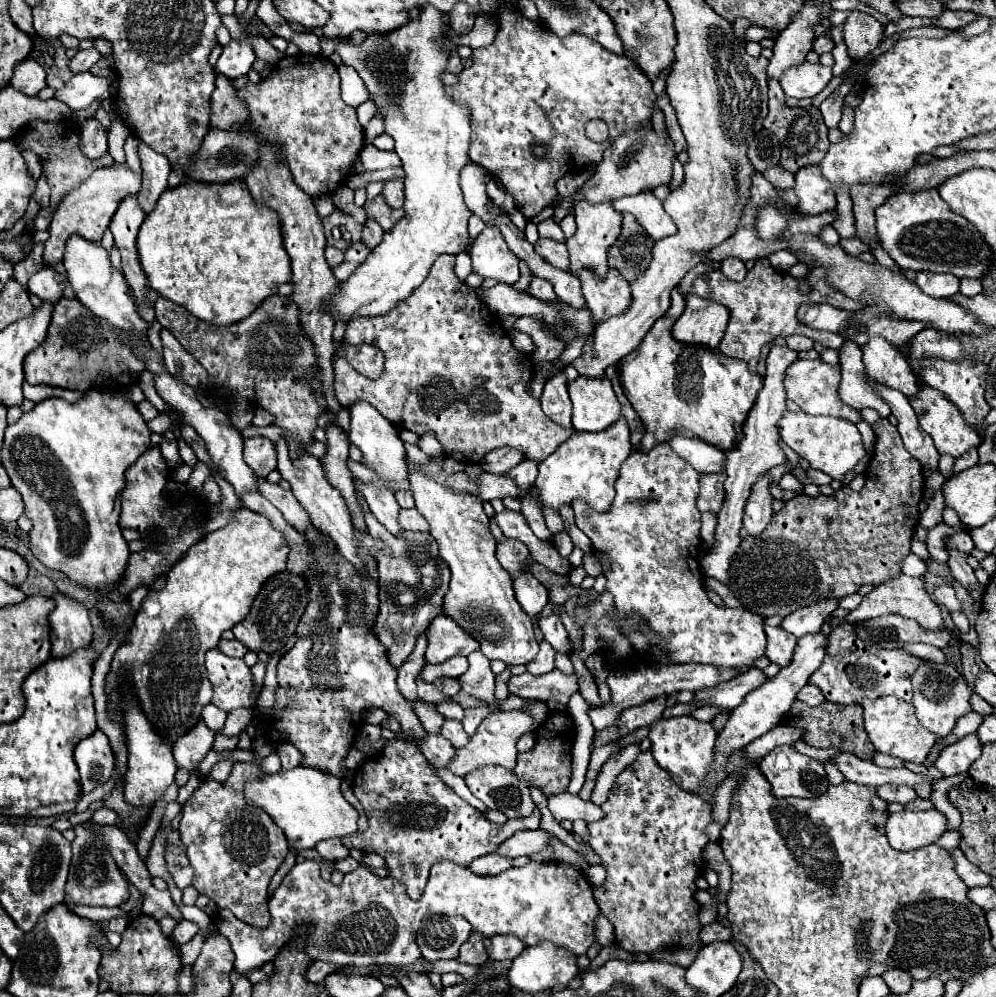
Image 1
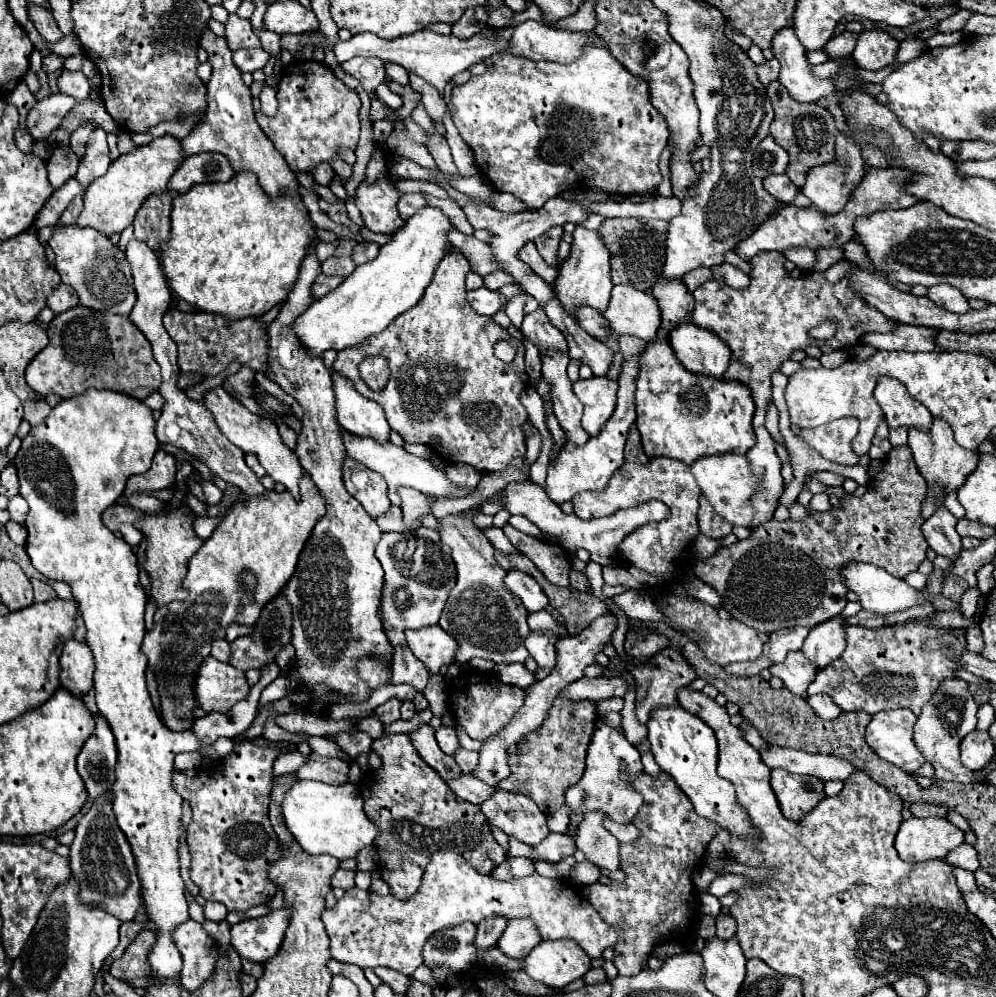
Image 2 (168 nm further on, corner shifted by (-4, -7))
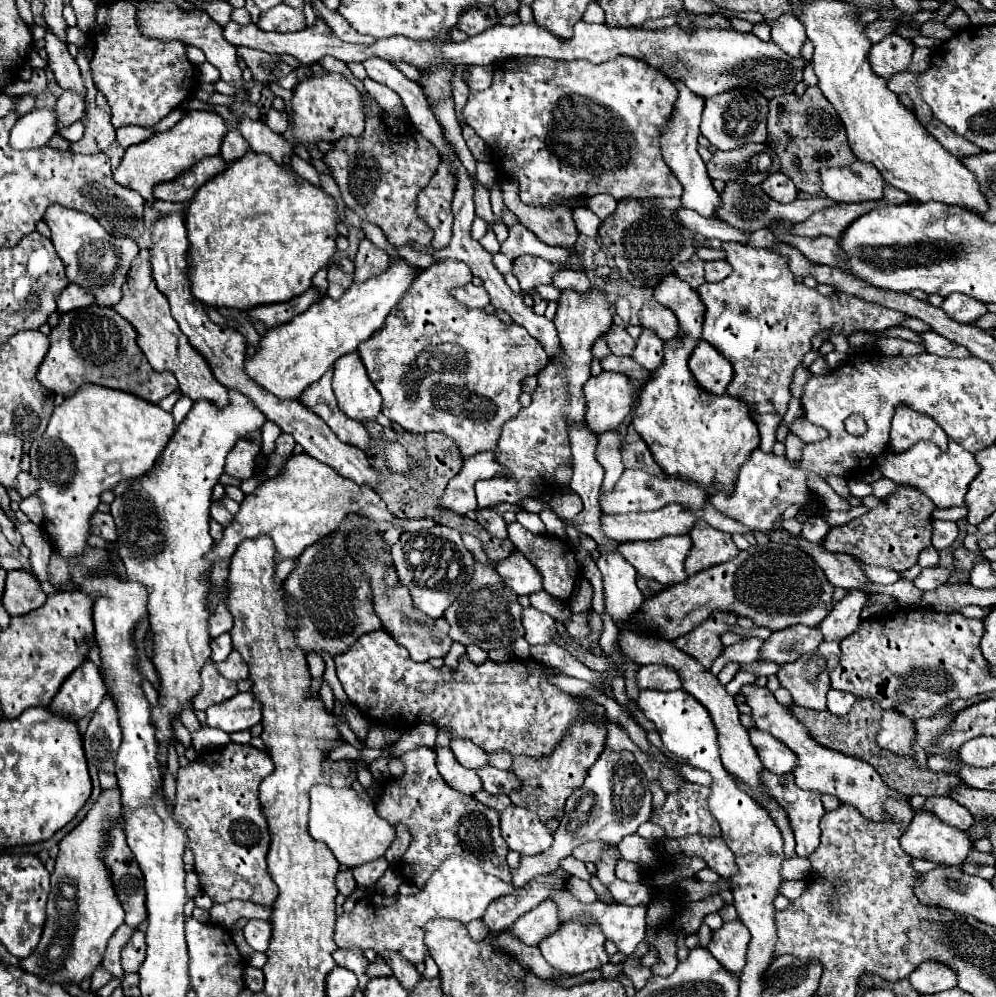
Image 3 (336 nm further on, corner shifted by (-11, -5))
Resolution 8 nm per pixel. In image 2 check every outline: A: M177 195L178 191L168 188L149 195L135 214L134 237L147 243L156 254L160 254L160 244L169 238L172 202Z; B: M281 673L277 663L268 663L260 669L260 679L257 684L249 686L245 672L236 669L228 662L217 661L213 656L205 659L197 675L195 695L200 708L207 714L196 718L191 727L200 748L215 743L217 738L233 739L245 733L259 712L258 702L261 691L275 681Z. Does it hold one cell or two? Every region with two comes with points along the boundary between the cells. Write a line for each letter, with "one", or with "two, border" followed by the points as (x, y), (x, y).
A: one
B: two, border (250, 686), (246, 696), (226, 712), (212, 711), (207, 714)

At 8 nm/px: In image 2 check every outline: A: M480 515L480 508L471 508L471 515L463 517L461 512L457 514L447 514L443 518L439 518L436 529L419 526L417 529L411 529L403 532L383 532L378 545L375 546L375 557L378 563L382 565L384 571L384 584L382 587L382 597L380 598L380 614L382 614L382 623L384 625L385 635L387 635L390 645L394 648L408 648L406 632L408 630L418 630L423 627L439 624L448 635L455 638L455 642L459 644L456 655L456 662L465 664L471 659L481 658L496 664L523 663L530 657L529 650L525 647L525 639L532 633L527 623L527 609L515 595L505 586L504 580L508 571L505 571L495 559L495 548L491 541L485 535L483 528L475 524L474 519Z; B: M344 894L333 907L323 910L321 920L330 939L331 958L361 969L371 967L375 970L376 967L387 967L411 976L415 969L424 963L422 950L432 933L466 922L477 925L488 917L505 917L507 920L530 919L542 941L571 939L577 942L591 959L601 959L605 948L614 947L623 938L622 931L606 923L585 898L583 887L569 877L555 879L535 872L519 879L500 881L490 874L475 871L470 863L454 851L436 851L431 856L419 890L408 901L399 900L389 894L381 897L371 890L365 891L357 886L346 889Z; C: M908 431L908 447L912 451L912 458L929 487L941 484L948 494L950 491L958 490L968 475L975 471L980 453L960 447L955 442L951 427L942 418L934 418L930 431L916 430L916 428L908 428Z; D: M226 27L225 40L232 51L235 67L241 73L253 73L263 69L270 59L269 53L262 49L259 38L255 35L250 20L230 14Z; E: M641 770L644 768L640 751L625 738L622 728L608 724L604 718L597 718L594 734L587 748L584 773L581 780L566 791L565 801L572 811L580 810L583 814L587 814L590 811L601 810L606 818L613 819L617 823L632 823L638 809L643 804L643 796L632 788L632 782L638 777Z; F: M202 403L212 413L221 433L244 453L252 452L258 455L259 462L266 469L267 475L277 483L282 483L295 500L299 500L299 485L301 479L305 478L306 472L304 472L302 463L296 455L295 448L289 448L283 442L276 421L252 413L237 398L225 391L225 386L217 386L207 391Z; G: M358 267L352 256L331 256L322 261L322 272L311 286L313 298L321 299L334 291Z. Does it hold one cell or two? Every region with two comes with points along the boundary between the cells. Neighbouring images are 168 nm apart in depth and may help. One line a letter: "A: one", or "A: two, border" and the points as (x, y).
A: two, border (436, 529), (439, 539), (450, 548), (456, 573), (455, 583), (448, 592), (438, 623)
B: one
C: one
D: two, border (260, 46), (240, 47), (232, 51)
E: one
F: one
G: two, border (322, 273), (342, 275), (345, 278)

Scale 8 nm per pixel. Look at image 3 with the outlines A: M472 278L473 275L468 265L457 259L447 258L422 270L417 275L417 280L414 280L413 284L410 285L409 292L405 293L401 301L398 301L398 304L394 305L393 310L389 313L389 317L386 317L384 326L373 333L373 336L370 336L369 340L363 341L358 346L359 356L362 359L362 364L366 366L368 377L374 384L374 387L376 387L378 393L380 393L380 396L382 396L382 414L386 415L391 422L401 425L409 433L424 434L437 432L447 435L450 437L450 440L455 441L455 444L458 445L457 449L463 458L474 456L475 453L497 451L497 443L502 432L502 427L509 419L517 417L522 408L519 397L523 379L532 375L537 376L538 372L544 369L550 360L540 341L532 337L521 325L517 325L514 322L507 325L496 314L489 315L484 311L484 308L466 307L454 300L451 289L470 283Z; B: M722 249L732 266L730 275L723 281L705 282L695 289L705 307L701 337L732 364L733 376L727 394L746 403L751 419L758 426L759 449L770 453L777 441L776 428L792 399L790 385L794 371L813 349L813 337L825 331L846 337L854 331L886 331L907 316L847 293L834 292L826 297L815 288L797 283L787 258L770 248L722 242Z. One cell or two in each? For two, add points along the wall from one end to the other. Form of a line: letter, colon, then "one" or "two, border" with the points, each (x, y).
A: one
B: one

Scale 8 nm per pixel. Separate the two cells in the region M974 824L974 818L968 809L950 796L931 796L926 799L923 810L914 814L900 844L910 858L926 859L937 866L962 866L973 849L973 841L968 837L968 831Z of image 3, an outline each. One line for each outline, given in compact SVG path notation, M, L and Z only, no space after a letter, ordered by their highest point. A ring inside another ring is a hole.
M931 796L926 799L923 810L933 813L944 823L951 825L960 831L969 833L970 828L975 824L974 818L963 805L959 805L950 796Z
M925 810L914 814L908 824L908 830L900 839L900 844L910 858L926 859L937 866L962 866L973 849L973 841L968 837L968 833L944 823L939 817Z

